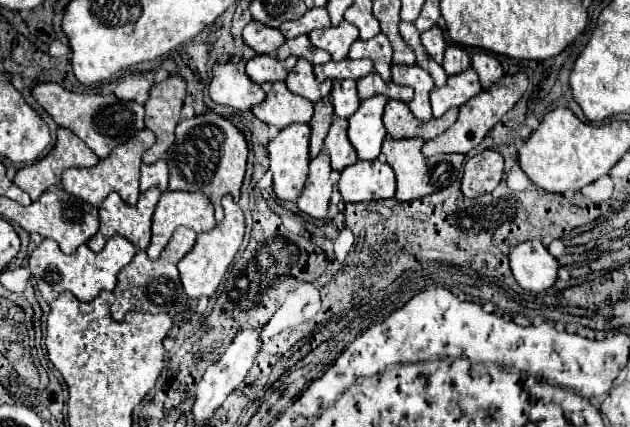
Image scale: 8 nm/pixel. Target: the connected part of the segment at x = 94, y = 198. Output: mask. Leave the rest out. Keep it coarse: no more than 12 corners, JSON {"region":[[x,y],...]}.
{"region":[[151,130],[117,146],[95,168],[63,172],[67,194],[99,206],[111,192],[135,206]]}

